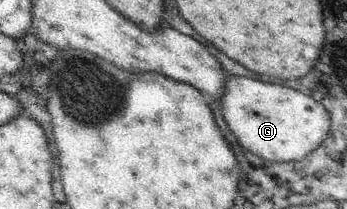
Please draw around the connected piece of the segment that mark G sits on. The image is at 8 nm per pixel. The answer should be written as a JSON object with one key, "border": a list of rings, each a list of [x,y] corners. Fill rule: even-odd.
{"border":[[[230,76],[220,100],[223,100],[223,116],[231,132],[241,142],[241,146],[265,160],[273,160],[277,163],[299,161],[321,146],[321,142],[327,138],[331,128],[331,115],[323,104],[315,102],[314,98],[309,98],[298,90],[289,88],[285,83],[267,83],[251,78]]]}

